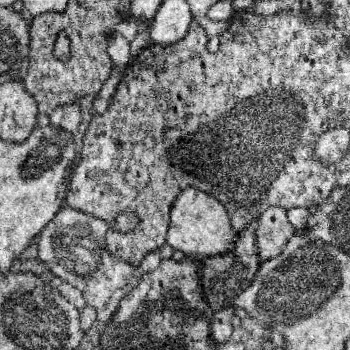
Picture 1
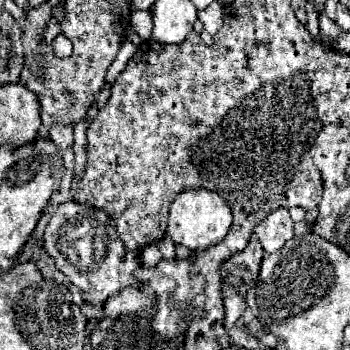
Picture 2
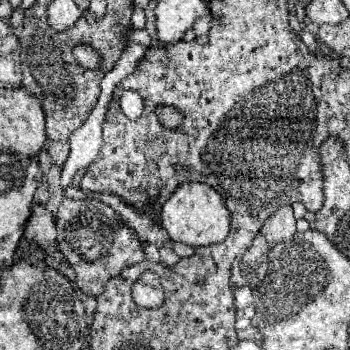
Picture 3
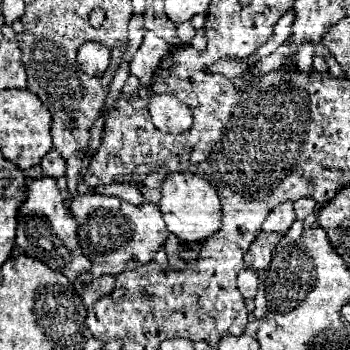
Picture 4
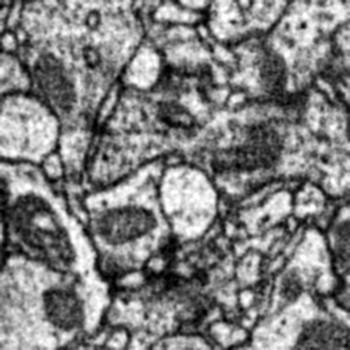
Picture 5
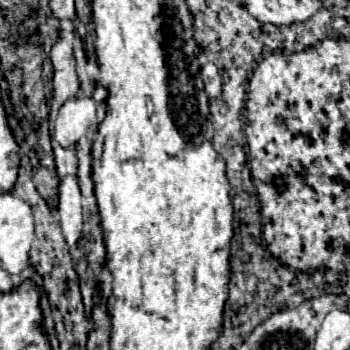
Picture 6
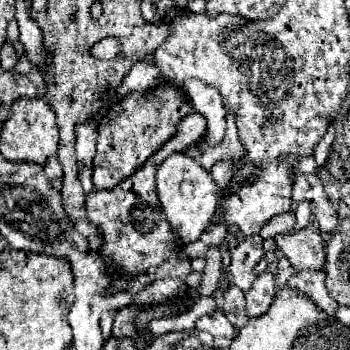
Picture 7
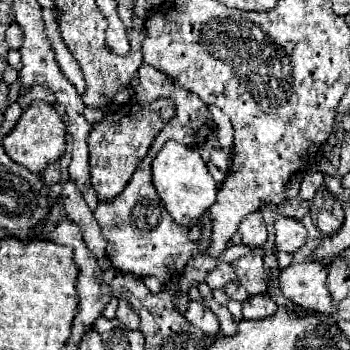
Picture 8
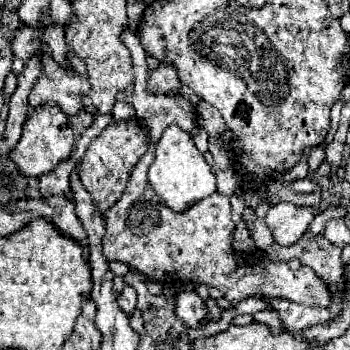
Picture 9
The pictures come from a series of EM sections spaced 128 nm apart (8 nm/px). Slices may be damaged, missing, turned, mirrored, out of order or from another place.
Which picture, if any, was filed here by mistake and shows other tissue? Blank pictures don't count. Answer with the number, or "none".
6

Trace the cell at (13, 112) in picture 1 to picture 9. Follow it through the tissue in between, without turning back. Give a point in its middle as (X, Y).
(47, 140)

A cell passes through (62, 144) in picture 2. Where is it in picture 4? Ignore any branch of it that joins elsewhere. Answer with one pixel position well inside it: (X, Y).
(53, 164)

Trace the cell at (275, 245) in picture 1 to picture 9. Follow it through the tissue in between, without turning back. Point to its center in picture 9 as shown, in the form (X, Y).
(274, 72)

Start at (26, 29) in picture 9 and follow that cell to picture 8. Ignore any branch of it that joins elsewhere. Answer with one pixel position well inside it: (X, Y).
(15, 36)

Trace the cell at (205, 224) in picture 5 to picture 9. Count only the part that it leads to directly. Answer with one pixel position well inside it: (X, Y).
(180, 175)

